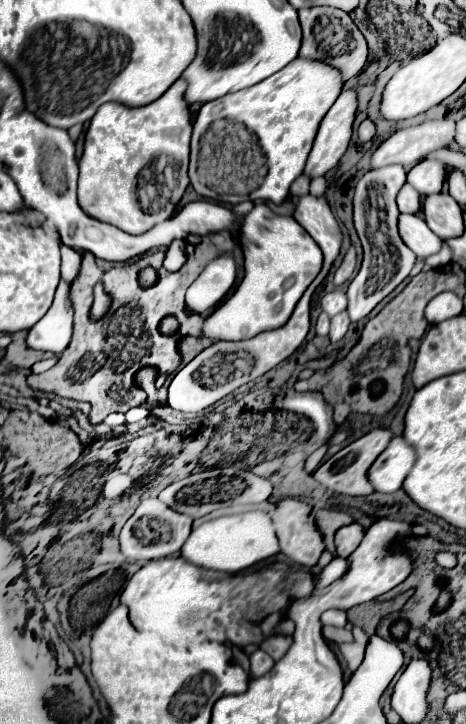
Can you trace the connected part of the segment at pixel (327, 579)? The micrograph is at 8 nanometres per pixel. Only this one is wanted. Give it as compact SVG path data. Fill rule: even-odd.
M332 558L332 562L320 572L320 578L318 578L318 584L320 588L326 588L328 584L332 584L334 580L338 580L340 576L344 576L344 572L348 570L348 562L344 558Z

